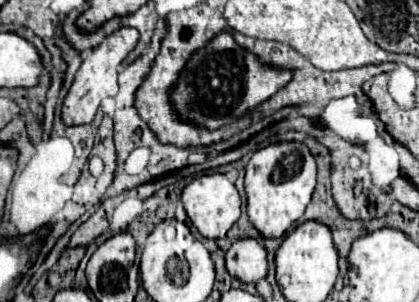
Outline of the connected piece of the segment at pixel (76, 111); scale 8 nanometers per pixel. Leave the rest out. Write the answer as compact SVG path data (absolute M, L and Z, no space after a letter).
M121 27L113 35L109 35L97 49L89 49L83 55L83 65L75 73L75 79L69 87L67 97L63 99L63 109L61 109L61 119L67 127L73 125L87 125L93 121L99 103L105 97L115 97L117 95L117 69L121 61L135 49L139 41L139 31L133 27Z

